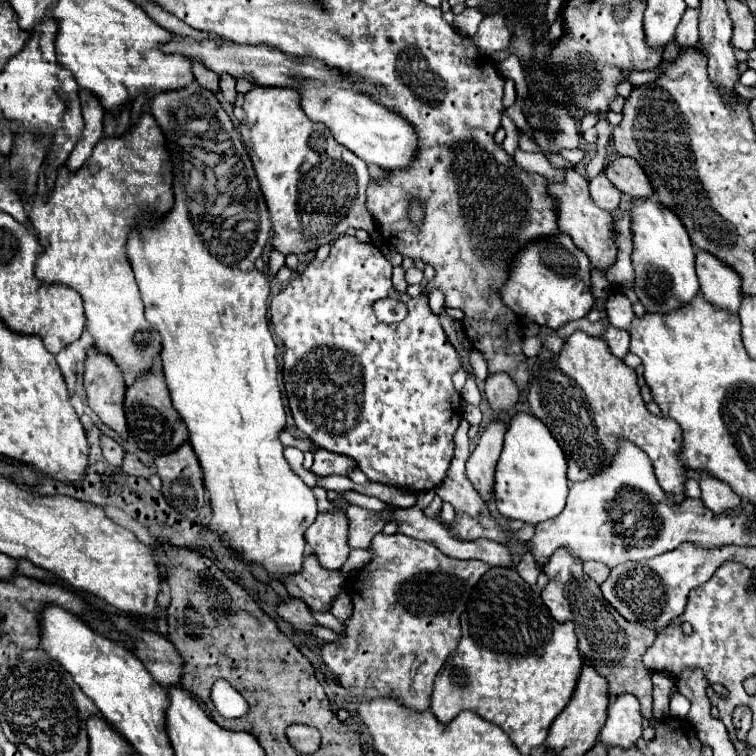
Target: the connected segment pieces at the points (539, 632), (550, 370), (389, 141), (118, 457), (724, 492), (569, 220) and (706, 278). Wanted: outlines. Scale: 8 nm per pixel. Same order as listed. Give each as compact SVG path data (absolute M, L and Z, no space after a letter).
M500 566L490 568L472 588L468 606L460 616L460 624L462 638L458 642L458 648L452 656L446 658L434 682L430 706L432 714L446 724L458 712L472 710L484 720L500 726L518 748L518 752L532 754L534 748L540 748L544 744L550 724L568 704L582 670L582 656L578 650L574 624L570 620L564 624L556 622L542 602L540 592L534 590L526 580L522 580L514 568Z
M576 330L558 354L542 348L532 360L530 372L530 410L534 416L540 416L562 446L568 460L568 480L578 482L602 472L616 454L616 438L622 436L648 454L664 492L674 494L678 502L682 500L682 488L688 476L676 460L682 432L674 420L654 418L648 412L636 384L636 372L610 352L602 336Z
M306 82L304 86L296 86L302 96L304 112L314 120L322 122L330 128L336 142L344 144L356 156L360 156L368 164L376 164L384 170L404 170L412 166L416 160L416 152L420 150L416 130L410 122L404 120L398 112L374 102L368 94L344 88L328 88L316 82Z
M102 436L100 446L102 446L102 454L104 454L104 458L106 458L112 466L120 468L126 450L124 450L116 440L112 440L112 438L108 438L108 436Z
M706 472L698 474L698 482L700 482L700 490L702 490L702 500L714 514L724 514L724 512L740 508L742 502L732 492L732 488L728 488L728 484L708 476Z
M564 168L562 172L564 172L562 182L546 180L548 186L546 194L552 200L556 200L554 204L556 204L558 230L568 234L576 244L580 244L580 248L588 254L592 266L606 270L616 258L616 244L612 242L612 216L592 202L588 194L588 180L576 168Z
M696 250L696 274L702 296L706 296L708 302L720 310L738 314L742 304L740 276L736 276L732 268L726 268L724 262L716 260L716 256Z

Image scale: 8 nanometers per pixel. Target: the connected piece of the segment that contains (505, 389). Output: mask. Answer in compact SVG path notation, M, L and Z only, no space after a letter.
M506 372L488 374L484 392L486 392L486 398L488 398L494 412L510 410L518 402L518 396L520 396L516 382Z

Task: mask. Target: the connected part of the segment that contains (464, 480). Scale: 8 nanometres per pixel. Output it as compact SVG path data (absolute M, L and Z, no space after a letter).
M462 418L456 434L454 434L454 442L456 442L456 450L454 450L454 458L450 464L450 470L442 482L442 486L436 486L436 494L444 500L450 502L456 510L456 522L454 522L454 530L462 540L476 540L476 538L488 538L488 540L496 540L502 544L508 544L510 538L508 534L500 528L500 524L494 520L494 516L490 514L486 502L480 498L480 494L476 492L476 488L472 488L472 482L466 476L466 460L470 456L470 440L468 440L468 420Z

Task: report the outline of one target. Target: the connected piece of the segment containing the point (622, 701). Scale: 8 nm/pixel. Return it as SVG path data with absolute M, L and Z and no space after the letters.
M632 694L616 696L608 706L608 720L600 732L600 740L608 746L630 748L642 736L640 702Z

